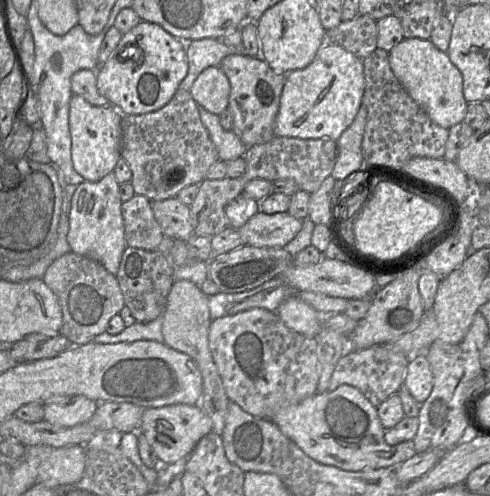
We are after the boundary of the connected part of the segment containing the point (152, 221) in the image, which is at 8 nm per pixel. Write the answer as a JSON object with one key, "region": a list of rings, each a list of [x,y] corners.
{"region":[[[135,194],[121,203],[124,237],[127,246],[154,251],[165,238],[151,208],[151,201]]]}

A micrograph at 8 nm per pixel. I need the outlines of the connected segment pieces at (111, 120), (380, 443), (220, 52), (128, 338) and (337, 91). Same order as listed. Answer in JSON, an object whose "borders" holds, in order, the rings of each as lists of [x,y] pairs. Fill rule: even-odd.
{"borders":[[[[72,95],[69,107],[71,160],[74,170],[88,182],[98,182],[111,173],[120,158],[122,114],[115,108],[93,106],[79,95]]],[[[342,384],[333,391],[315,393],[297,404],[281,408],[273,415],[271,421],[310,458],[321,464],[335,466],[346,471],[394,468],[416,454],[413,440],[396,445],[389,445],[385,441],[386,429],[381,424],[377,407],[357,388],[347,384]]],[[[204,38],[192,41],[187,47],[185,47],[188,61],[188,72],[185,78],[179,85],[179,90],[190,91],[194,81],[199,74],[206,68],[211,66],[220,66],[221,61],[231,54],[245,54],[244,48],[241,43],[241,47],[228,47],[221,39]]],[[[163,311],[157,318],[147,323],[135,322],[116,335],[108,334],[106,331],[97,335],[93,342],[100,344],[116,344],[134,342],[138,340],[152,340],[164,343],[162,335]]],[[[325,43],[313,61],[303,69],[284,73],[286,81],[274,123],[276,137],[331,139],[337,141],[356,117],[365,90],[363,59],[334,43]]]]}

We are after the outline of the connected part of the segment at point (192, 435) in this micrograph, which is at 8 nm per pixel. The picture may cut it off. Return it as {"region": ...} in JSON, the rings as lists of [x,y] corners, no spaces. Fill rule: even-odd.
{"region":[[[175,404],[146,408],[142,414],[141,432],[152,446],[157,458],[164,463],[175,463],[188,458],[199,440],[212,431],[212,421],[200,404]]]}

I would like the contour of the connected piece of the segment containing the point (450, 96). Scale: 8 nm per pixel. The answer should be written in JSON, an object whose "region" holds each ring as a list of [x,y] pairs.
{"region":[[[404,38],[389,51],[389,63],[397,80],[434,123],[449,129],[464,120],[468,103],[463,95],[462,74],[451,62],[447,52],[439,50],[430,39]]]}

